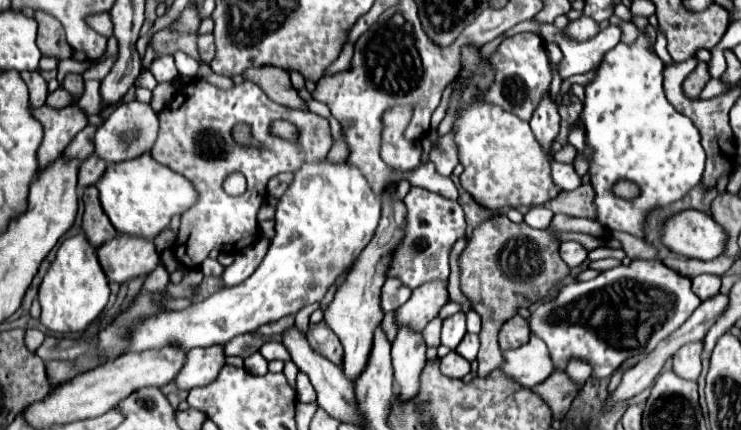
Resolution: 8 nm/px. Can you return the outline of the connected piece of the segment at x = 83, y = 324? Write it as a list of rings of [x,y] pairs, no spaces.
[[[83,232],[65,238],[39,286],[39,304],[41,304],[39,320],[43,322],[43,326],[63,334],[83,332],[101,314],[107,300],[109,300],[109,280],[97,260],[95,248],[89,244]]]

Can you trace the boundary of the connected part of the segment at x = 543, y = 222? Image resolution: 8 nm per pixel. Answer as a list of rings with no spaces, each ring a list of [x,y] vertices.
[[[536,206],[524,215],[524,222],[533,228],[547,228],[551,224],[551,218],[553,218],[551,210],[543,206]]]

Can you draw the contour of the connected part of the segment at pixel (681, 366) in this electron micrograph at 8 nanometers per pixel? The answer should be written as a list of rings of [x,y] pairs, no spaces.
[[[701,340],[683,344],[673,354],[673,372],[679,376],[685,376],[687,380],[697,380],[701,372],[701,348],[703,348]]]

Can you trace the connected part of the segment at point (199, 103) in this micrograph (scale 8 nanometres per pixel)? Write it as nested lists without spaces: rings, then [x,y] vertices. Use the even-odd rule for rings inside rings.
[[[191,80],[181,86],[173,100],[157,114],[161,122],[159,140],[151,150],[151,156],[171,170],[189,178],[199,190],[199,204],[191,212],[181,216],[181,228],[175,240],[175,256],[187,268],[197,268],[209,256],[213,248],[235,246],[245,240],[245,248],[257,240],[257,212],[263,204],[259,190],[267,188],[269,178],[281,172],[295,172],[299,164],[307,160],[319,160],[327,156],[333,146],[329,122],[307,110],[293,110],[267,98],[263,90],[249,80],[233,84],[223,90],[205,80]],[[273,120],[287,120],[297,126],[297,140],[283,140],[271,132]],[[247,124],[251,136],[267,148],[255,148],[237,144],[233,128]],[[231,172],[241,172],[247,178],[247,190],[241,196],[229,196],[223,190],[223,182]]]

